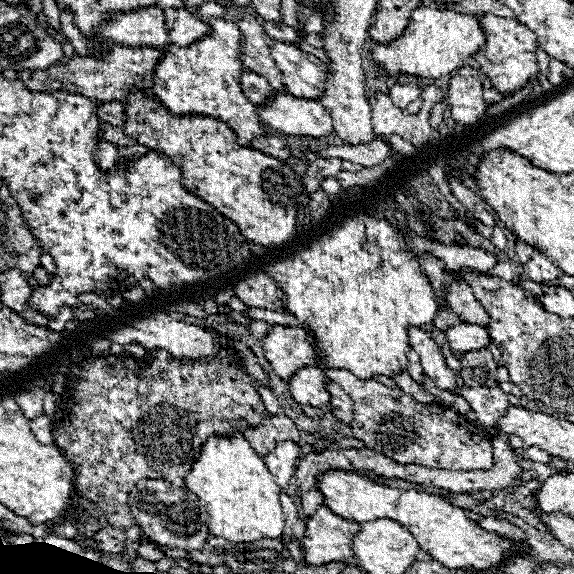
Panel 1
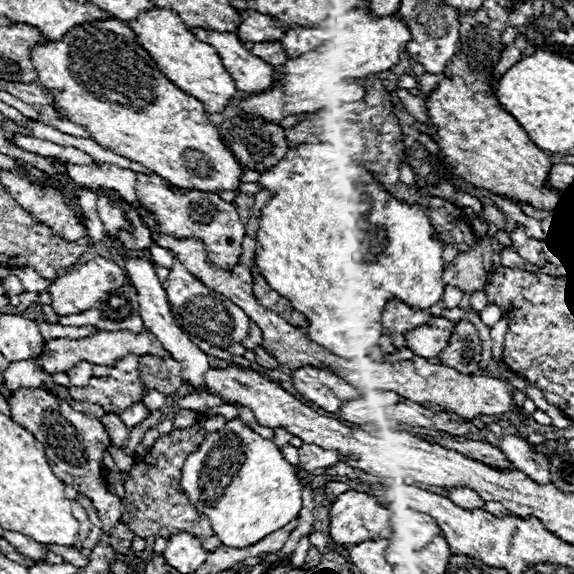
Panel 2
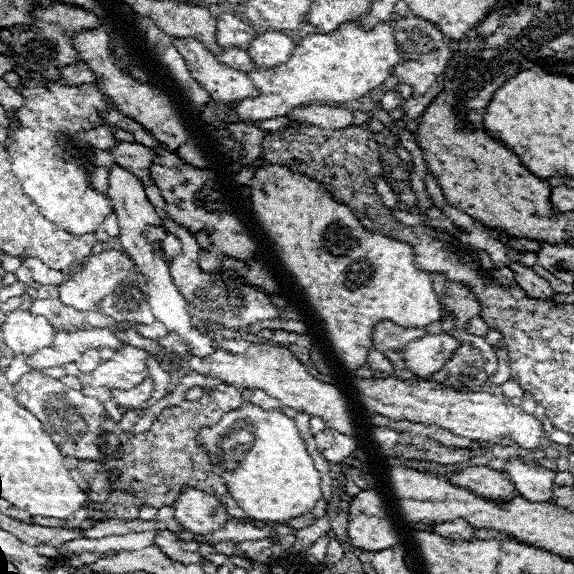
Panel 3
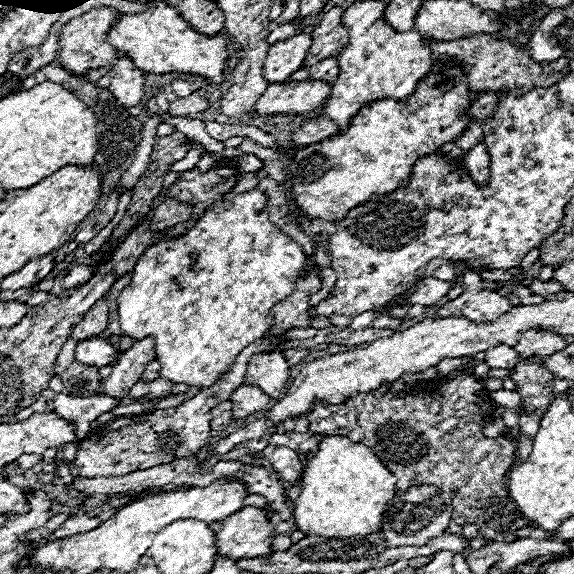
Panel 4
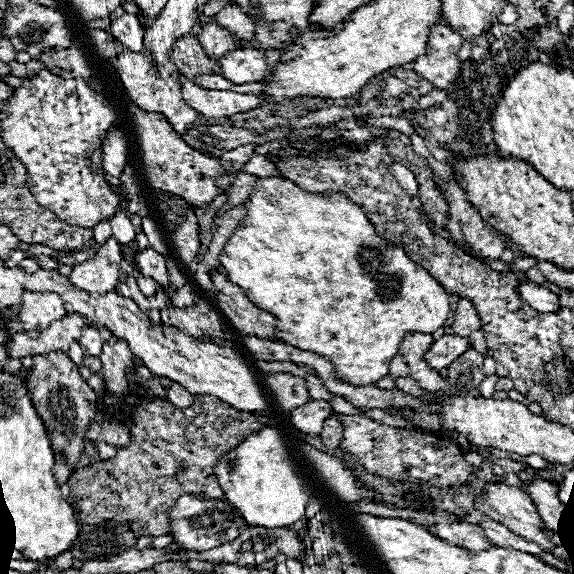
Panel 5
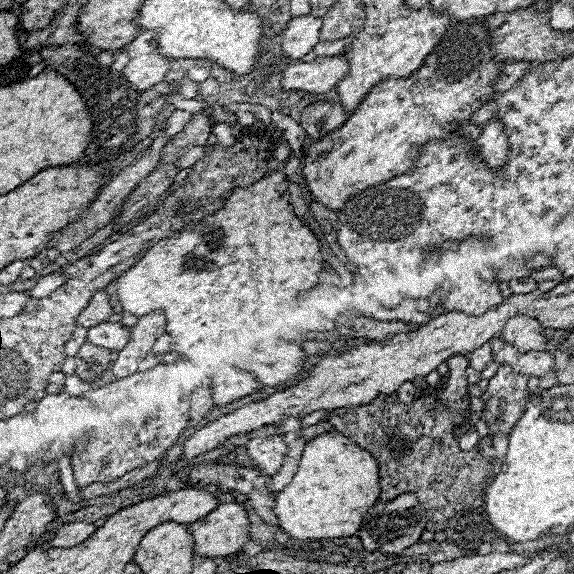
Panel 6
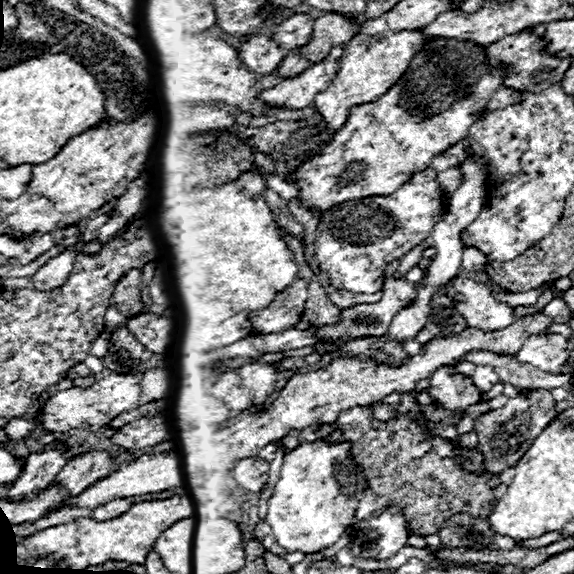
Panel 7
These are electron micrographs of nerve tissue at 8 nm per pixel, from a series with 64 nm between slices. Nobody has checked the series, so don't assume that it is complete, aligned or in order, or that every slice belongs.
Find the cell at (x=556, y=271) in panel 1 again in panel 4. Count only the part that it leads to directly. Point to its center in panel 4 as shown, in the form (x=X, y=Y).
(x=25, y=278)

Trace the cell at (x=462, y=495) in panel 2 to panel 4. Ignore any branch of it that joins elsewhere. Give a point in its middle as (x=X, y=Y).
(x=79, y=524)

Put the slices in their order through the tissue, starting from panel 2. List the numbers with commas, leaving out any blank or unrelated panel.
2, 3, 7, 5, 6, 4, 1

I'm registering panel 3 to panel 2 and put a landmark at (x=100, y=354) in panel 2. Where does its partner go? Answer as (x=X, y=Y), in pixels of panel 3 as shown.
(x=109, y=342)

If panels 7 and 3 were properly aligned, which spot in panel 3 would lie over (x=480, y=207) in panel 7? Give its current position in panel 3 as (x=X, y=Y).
(x=105, y=183)

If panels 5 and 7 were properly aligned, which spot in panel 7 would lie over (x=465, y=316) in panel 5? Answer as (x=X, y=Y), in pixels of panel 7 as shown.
(x=130, y=296)

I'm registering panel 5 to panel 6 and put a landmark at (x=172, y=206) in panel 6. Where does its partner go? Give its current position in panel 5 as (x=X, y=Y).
(x=415, y=230)

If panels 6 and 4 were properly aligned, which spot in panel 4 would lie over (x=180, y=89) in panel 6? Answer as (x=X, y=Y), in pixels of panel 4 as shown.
(x=160, y=104)

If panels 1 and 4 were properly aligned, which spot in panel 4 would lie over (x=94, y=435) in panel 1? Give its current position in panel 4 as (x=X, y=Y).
(x=474, y=445)

